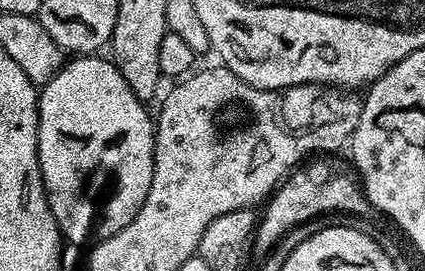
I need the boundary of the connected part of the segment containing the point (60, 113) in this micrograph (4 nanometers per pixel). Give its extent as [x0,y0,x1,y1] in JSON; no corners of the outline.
[38,55,154,246]

